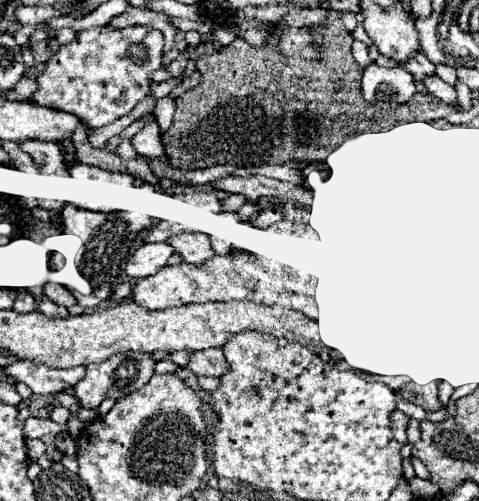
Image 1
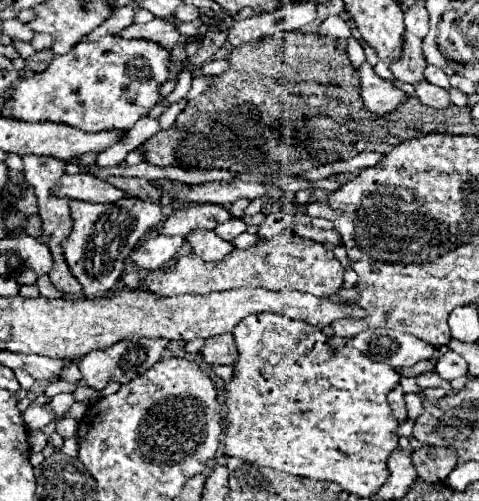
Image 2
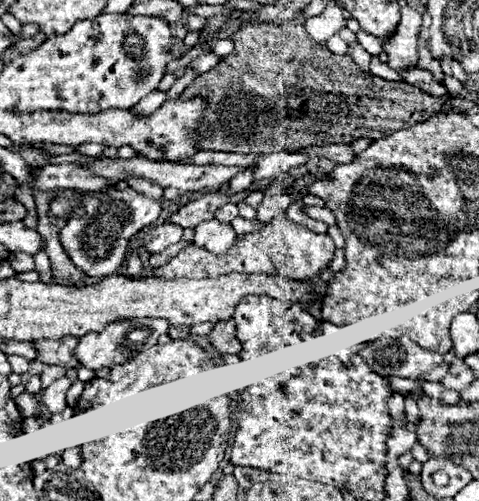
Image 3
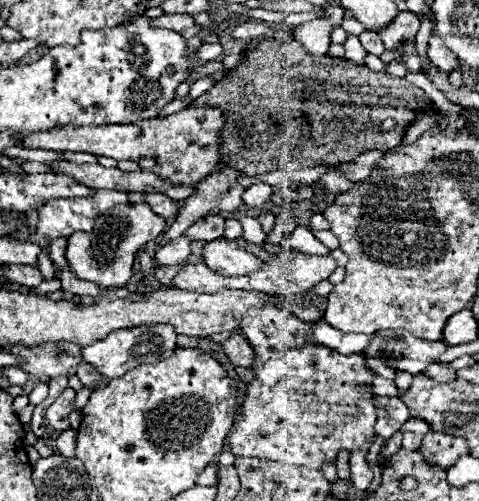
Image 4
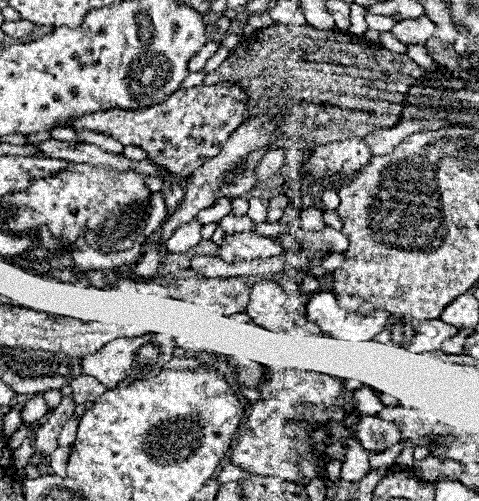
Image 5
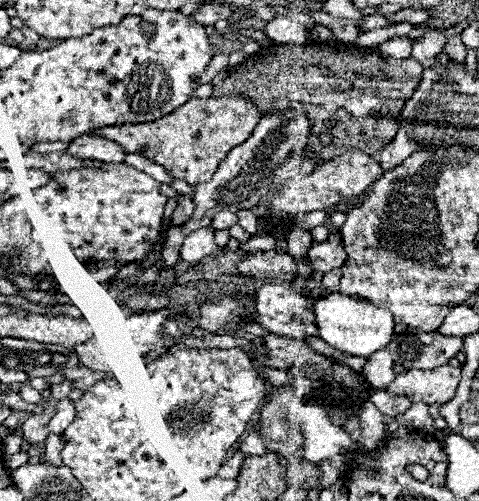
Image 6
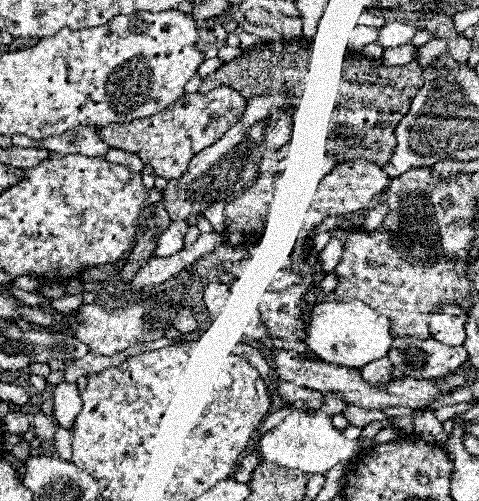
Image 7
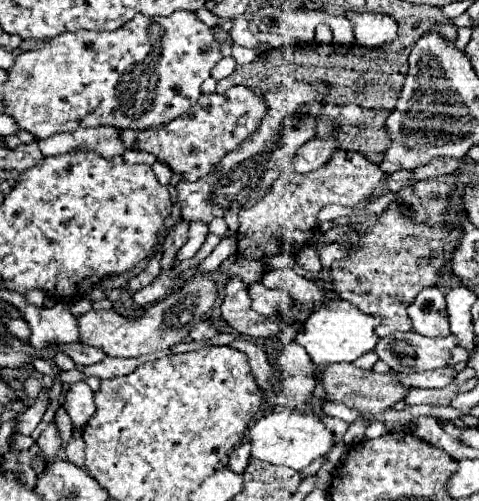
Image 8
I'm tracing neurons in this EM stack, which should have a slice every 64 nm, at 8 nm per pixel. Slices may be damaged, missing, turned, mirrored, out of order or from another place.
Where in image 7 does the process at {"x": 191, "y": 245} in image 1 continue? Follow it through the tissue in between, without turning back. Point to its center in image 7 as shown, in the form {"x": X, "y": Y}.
{"x": 277, "y": 281}

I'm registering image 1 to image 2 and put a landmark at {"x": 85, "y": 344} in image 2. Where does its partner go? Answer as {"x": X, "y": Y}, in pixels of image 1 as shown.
{"x": 82, "y": 354}

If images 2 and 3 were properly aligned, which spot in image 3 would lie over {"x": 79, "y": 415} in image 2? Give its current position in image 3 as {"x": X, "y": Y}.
{"x": 75, "y": 402}

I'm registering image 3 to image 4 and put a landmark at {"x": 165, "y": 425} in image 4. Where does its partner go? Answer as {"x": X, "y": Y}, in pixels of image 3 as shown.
{"x": 169, "y": 439}

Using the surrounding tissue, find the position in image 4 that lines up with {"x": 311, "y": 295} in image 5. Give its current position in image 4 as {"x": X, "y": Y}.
{"x": 306, "y": 308}

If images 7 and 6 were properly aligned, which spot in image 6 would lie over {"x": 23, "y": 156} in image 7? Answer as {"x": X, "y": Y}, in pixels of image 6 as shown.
{"x": 37, "y": 158}

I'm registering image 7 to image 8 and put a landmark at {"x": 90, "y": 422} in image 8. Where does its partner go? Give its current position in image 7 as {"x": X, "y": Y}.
{"x": 82, "y": 419}

